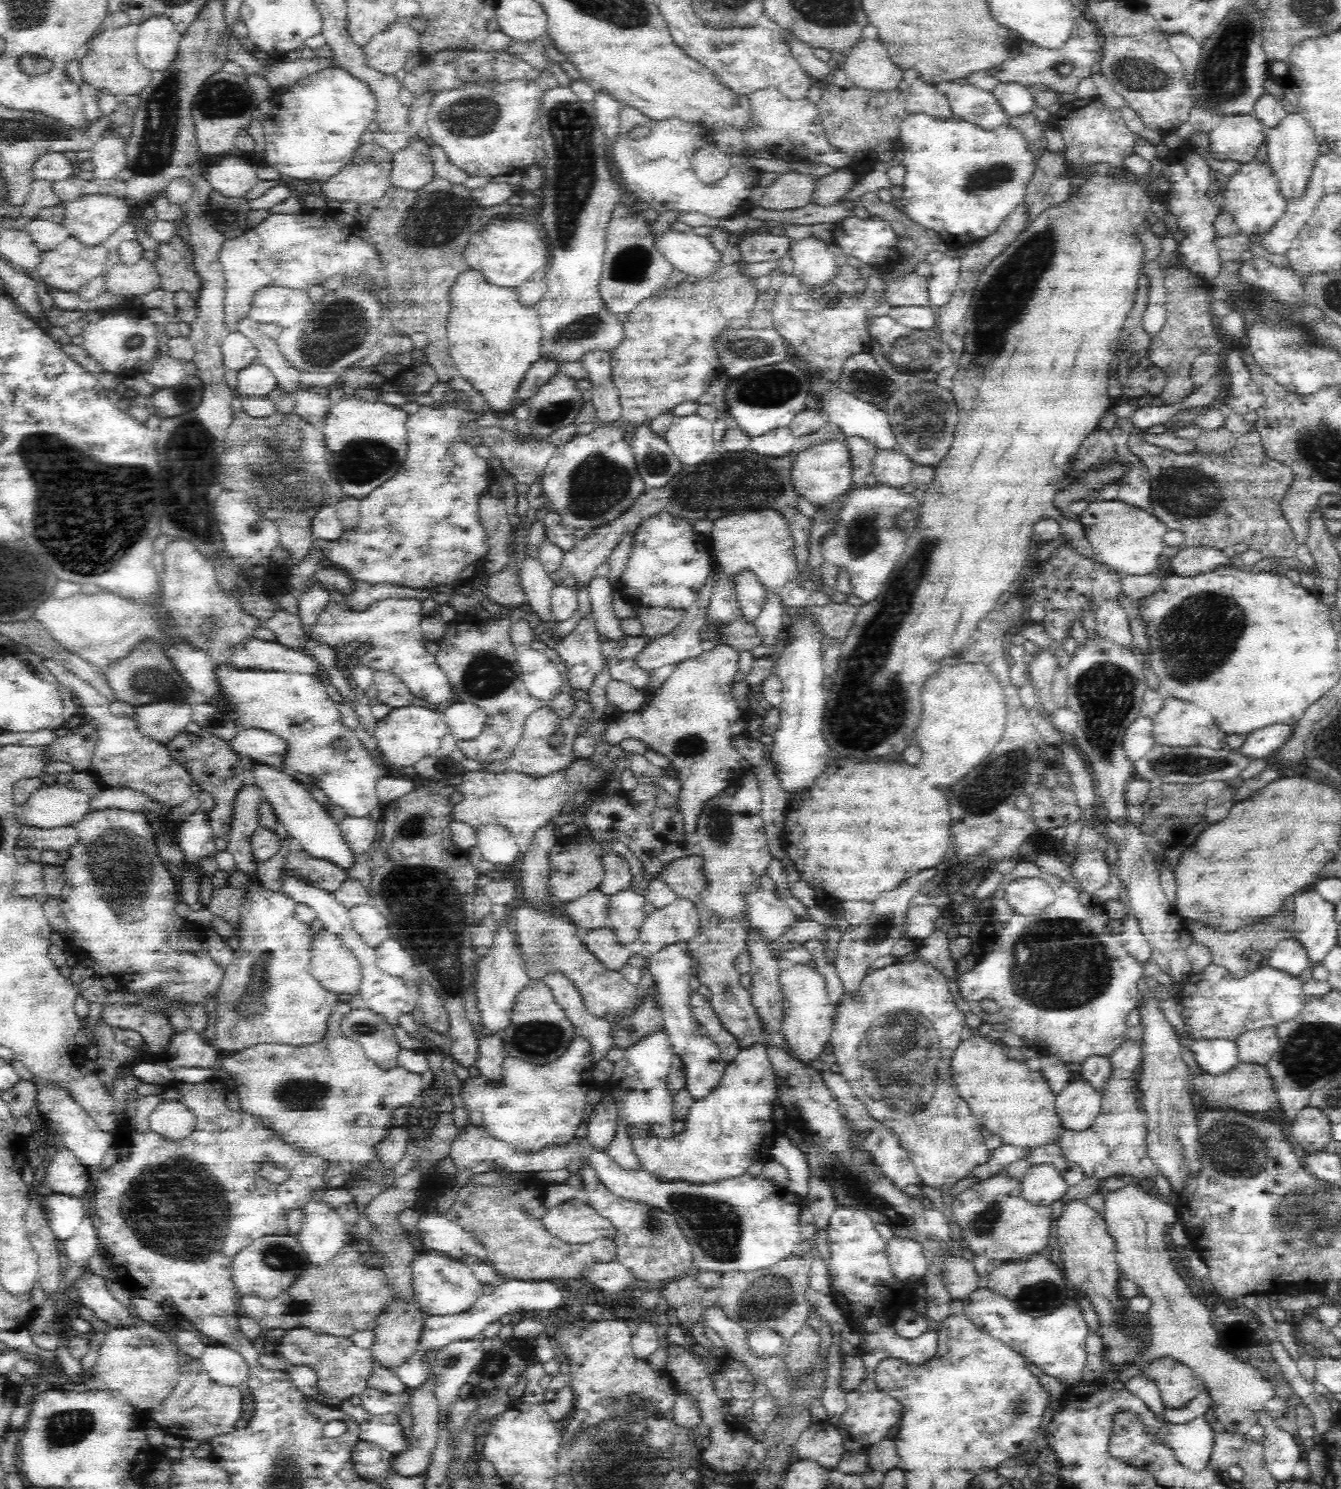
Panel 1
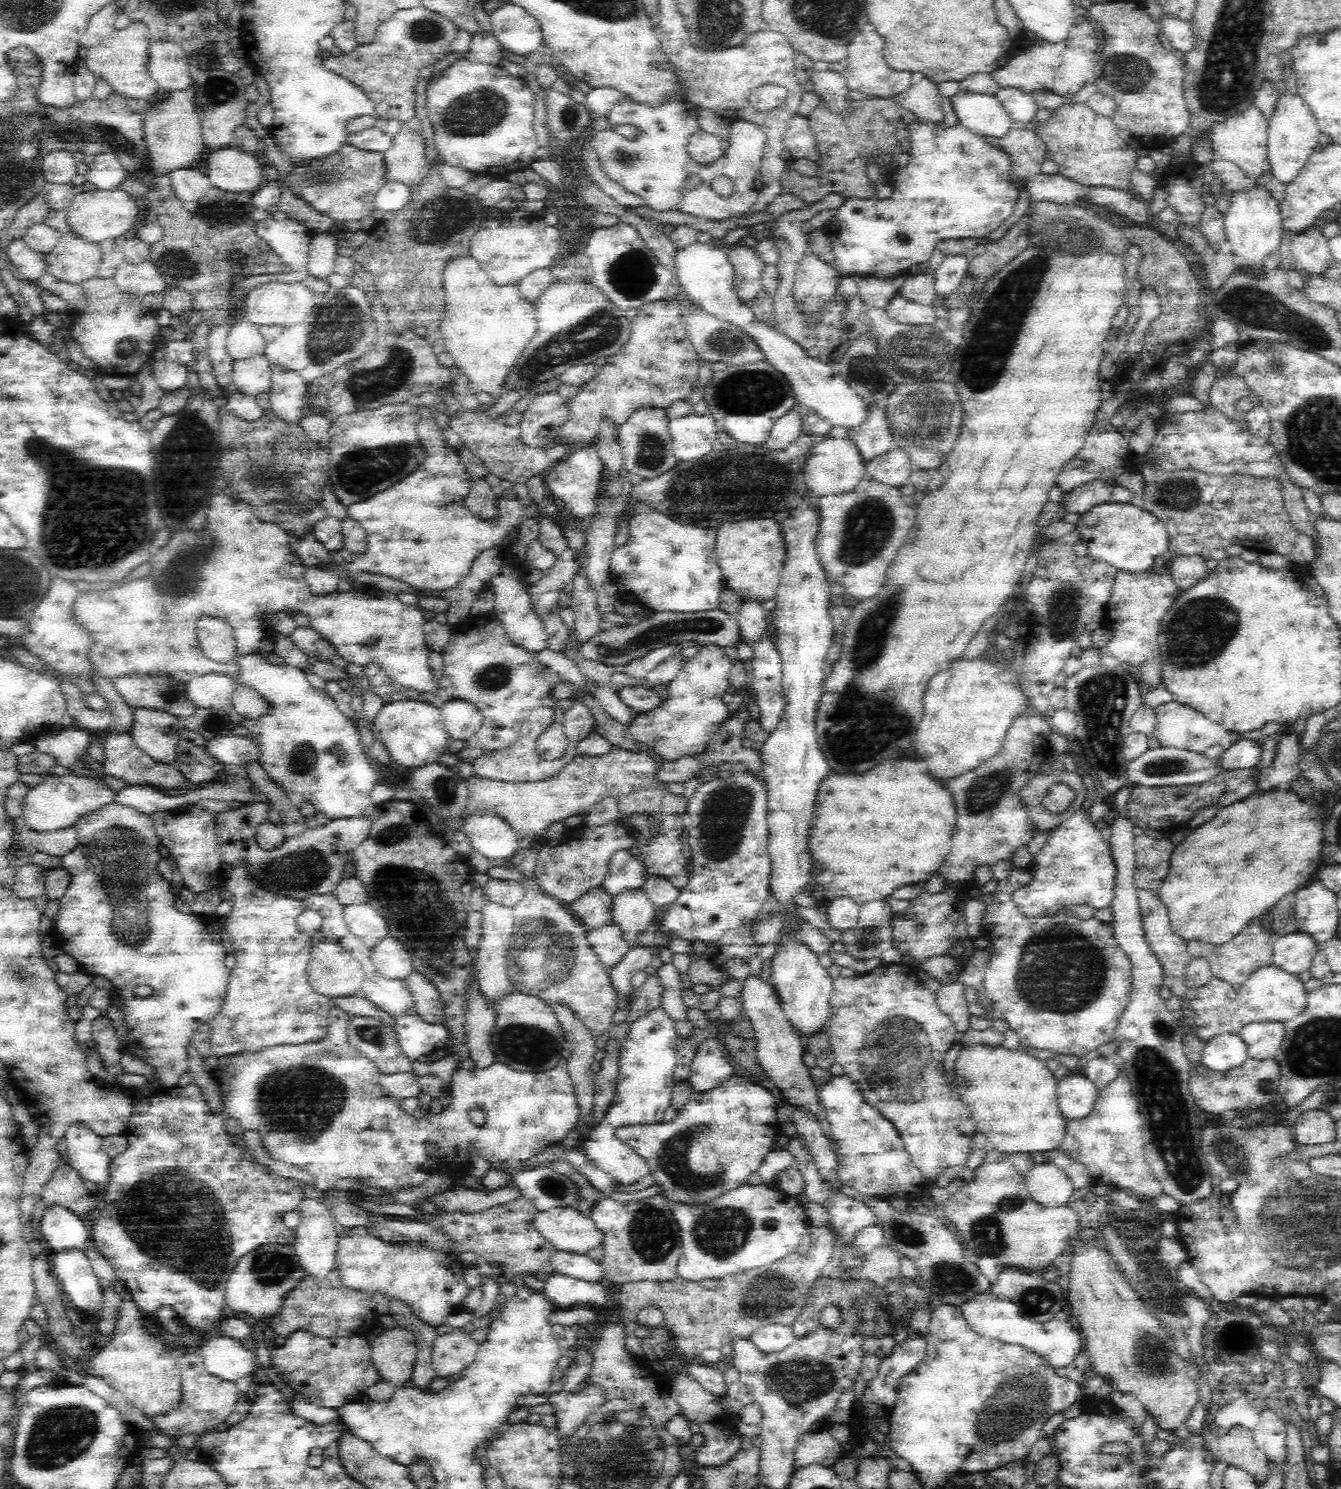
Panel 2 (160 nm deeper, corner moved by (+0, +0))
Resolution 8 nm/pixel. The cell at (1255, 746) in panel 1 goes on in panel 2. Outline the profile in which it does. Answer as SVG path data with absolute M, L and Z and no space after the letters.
M1252 738L1238 739L1225 750L1218 759L1224 770L1232 769L1250 769L1257 766L1260 758L1262 758L1264 746L1260 740L1252 740Z

